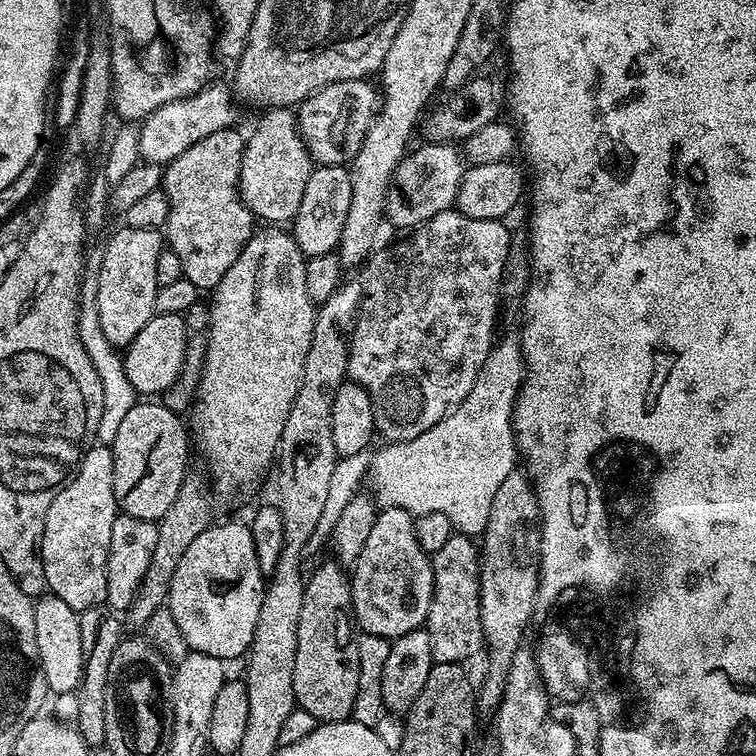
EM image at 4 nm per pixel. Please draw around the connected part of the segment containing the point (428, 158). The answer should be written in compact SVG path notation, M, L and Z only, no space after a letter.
M424 142L421 148L413 147L394 170L388 190L386 216L396 228L415 230L434 214L449 211L455 205L456 195L466 171L466 161L455 143L434 144Z

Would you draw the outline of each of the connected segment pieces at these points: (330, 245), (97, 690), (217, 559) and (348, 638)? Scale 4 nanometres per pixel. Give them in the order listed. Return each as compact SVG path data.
M321 164L313 167L310 182L306 182L306 194L298 206L298 214L290 222L292 237L304 252L305 257L336 252L342 238L342 226L350 210L352 173L343 164Z
M99 607L79 613L80 629L85 637L90 638L90 643L86 648L84 673L80 679L80 687L75 691L78 698L78 716L74 721L74 727L82 734L82 738L92 750L99 749L106 738L106 674L110 670L110 658L114 650L118 650L122 639L121 617L116 614L104 616L104 612L105 609Z
M213 523L202 534L198 534L190 546L186 546L186 554L182 554L182 562L178 562L178 570L174 570L172 575L166 606L170 614L174 614L174 622L178 622L178 630L182 630L182 638L186 638L191 651L231 662L239 656L241 659L252 646L265 587L266 578L258 566L258 554L254 554L251 527L247 523Z
M318 563L307 577L302 614L298 614L298 646L294 654L296 703L310 710L317 722L349 719L358 694L358 646L354 635L352 582L349 573L339 563L331 563Z

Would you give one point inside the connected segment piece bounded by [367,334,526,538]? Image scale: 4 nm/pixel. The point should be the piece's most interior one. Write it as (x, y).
(454, 470)

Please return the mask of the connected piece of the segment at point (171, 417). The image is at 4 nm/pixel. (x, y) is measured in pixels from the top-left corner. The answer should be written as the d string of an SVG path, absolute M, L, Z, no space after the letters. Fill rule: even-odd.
M137 402L119 425L118 434L112 444L114 458L114 498L116 507L125 516L158 522L174 506L178 490L189 471L188 448L190 452L190 432L177 413L171 412L162 402Z

